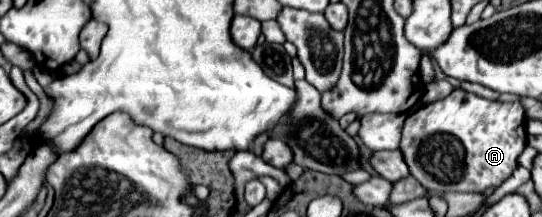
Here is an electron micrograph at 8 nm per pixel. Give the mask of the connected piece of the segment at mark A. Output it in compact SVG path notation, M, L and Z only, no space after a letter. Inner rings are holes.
M460 88L452 90L446 98L438 100L438 102L432 102L432 104L426 104L420 110L412 112L406 118L406 124L404 124L404 130L402 130L402 142L400 142L400 150L404 154L404 160L406 160L412 176L430 192L484 192L486 188L500 186L518 166L518 156L522 154L524 148L526 148L526 112L524 112L524 106L520 102L494 102L494 100L486 100L486 98L480 98L476 94L464 92Z

